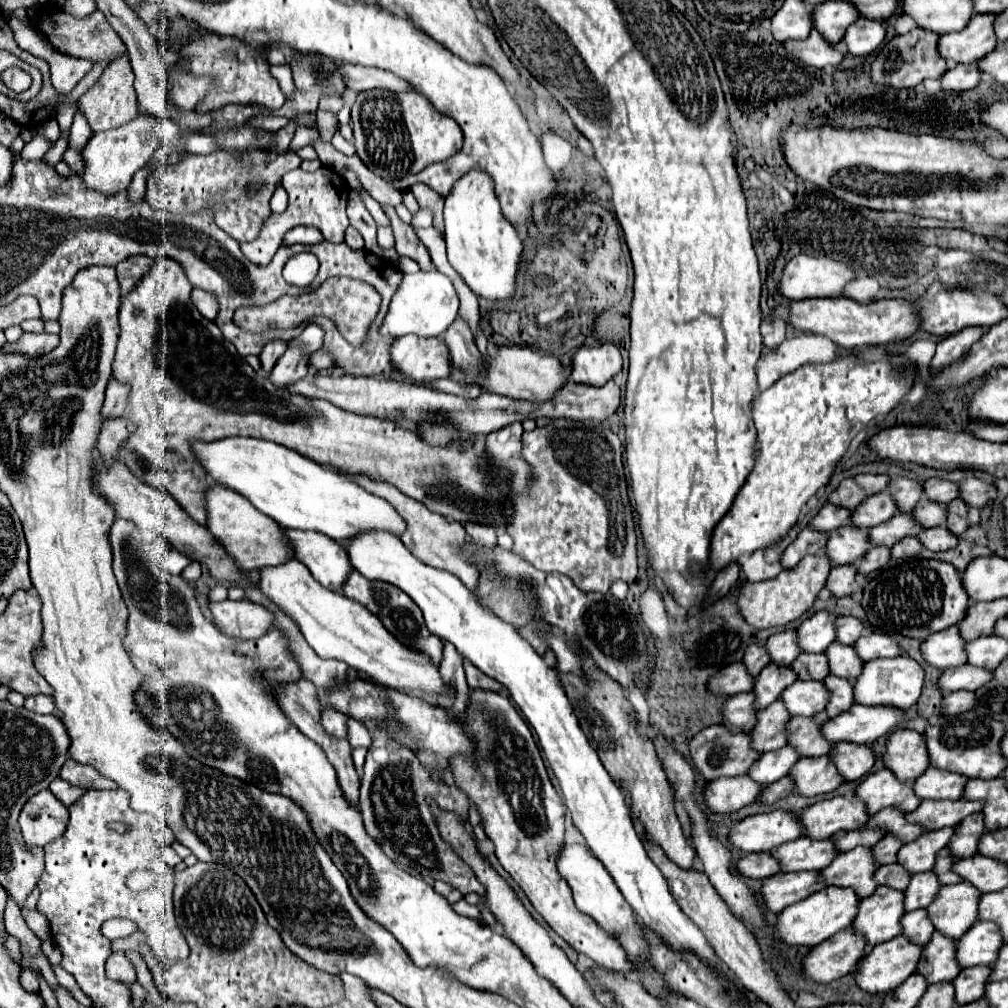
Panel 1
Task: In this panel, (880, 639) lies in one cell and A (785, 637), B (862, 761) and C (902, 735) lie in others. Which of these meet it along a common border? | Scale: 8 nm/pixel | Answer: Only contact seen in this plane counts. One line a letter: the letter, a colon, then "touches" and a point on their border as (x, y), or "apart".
A: apart
B: apart
C: apart

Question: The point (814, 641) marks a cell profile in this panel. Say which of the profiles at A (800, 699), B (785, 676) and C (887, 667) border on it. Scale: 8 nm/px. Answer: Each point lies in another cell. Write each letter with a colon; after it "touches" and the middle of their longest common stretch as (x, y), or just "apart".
A: apart
B: apart
C: apart

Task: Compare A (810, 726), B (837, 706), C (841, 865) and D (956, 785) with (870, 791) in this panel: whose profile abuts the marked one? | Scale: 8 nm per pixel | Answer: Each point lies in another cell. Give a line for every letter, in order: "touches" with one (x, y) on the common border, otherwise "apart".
A: apart
B: apart
C: apart
D: touches (915, 792)

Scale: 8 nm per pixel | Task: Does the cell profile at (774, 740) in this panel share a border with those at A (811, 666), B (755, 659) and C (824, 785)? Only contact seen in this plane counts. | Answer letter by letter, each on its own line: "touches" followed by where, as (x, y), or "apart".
A: apart
B: apart
C: apart

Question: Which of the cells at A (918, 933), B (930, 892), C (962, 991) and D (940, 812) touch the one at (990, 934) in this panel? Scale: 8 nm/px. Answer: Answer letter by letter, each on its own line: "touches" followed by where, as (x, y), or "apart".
A: apart
B: apart
C: touches (978, 965)
D: apart

